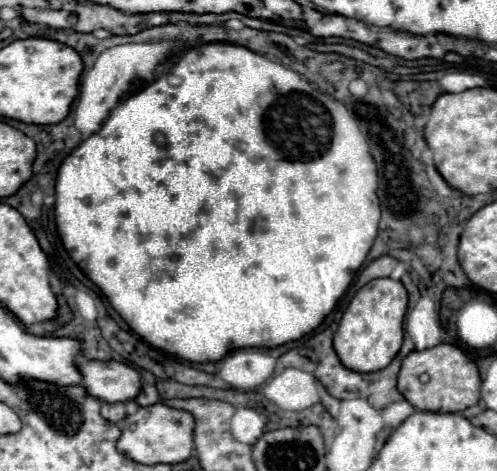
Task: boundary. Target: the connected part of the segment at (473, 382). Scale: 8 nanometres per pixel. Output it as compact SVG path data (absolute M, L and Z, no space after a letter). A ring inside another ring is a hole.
M438 344L428 350L410 352L398 372L398 390L402 396L416 408L428 412L462 412L478 404L480 398L480 374L476 364L456 346ZM428 374L428 382L422 382L420 376Z

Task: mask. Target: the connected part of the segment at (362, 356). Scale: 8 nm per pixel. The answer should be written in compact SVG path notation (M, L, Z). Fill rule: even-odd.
M376 278L362 286L346 308L334 334L334 350L340 362L354 372L376 372L386 368L402 346L406 310L408 294L402 282L392 278Z

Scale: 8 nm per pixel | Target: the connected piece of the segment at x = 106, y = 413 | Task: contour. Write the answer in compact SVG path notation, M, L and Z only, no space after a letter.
M102 402L102 416L108 422L120 422L120 420L126 418L126 404L122 404L122 402L118 402L118 404Z

